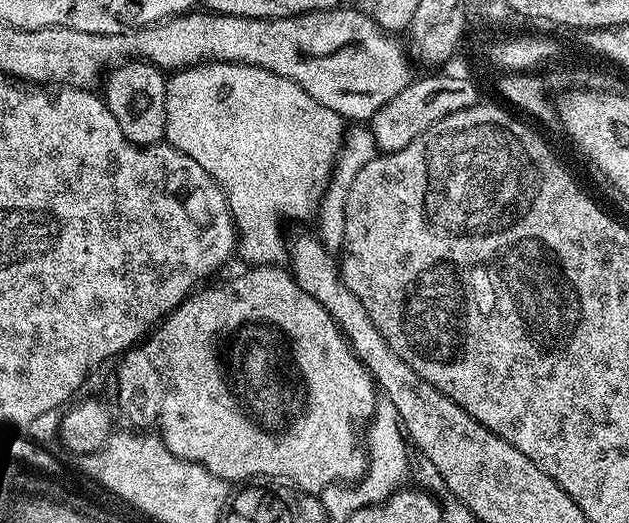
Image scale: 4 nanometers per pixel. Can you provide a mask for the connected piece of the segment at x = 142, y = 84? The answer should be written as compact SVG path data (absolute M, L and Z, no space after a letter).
M127 60L115 65L105 75L106 94L104 101L108 112L116 116L120 132L137 146L156 146L166 136L166 84L167 75L150 62Z

